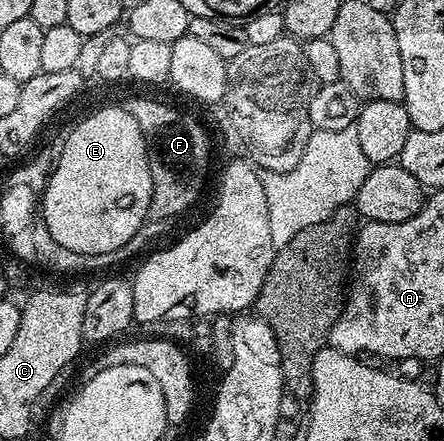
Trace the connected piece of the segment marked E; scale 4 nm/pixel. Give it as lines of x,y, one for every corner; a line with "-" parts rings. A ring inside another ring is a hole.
120,105
105,106
102,110
97,110
94,114
87,115
86,118
66,136
65,143
60,143
57,164
53,168
53,173
49,175
49,183
45,186
45,196
43,199
45,223
51,232
51,236
55,236
55,240
59,240
59,244
64,249
70,249
71,252
83,252
87,256
110,254
119,248
123,248
138,237
136,234
140,232
141,225
147,222
149,218
149,205
151,204
152,195
153,185
151,184
151,172
149,171
149,151
145,149
145,137
139,128
139,124
135,124
132,114
127,113

